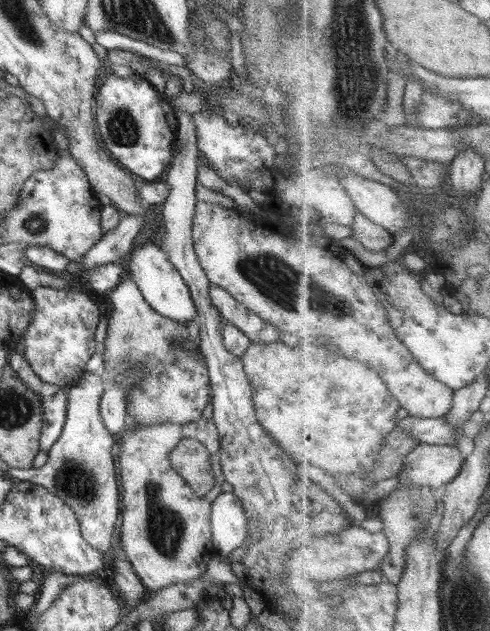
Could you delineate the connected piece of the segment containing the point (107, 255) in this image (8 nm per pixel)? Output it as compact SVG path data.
M143 214L124 215L121 221L111 231L101 237L79 262L89 270L109 262L124 262L132 251L135 236L143 229L145 216Z

